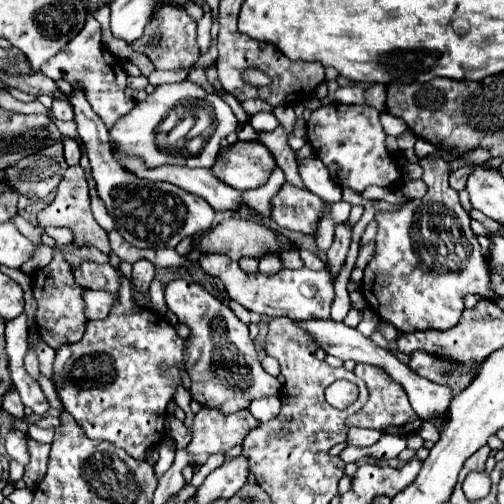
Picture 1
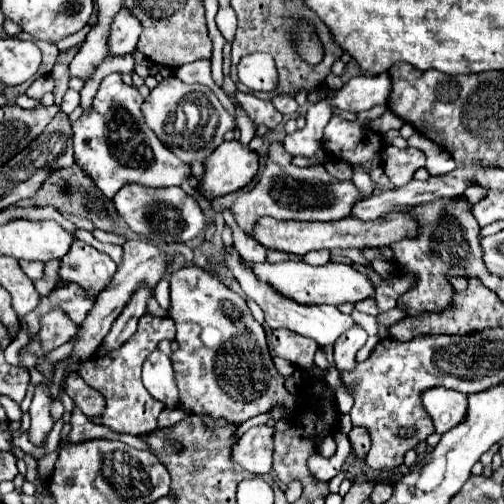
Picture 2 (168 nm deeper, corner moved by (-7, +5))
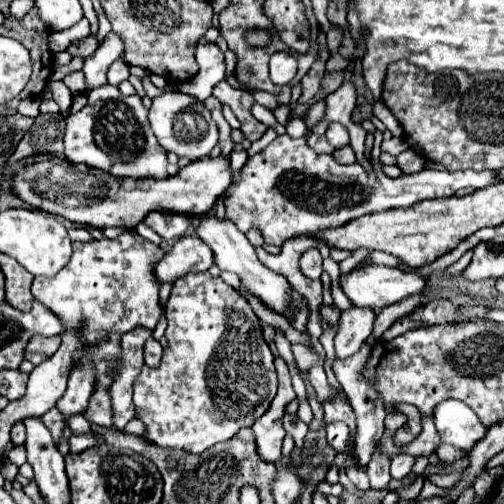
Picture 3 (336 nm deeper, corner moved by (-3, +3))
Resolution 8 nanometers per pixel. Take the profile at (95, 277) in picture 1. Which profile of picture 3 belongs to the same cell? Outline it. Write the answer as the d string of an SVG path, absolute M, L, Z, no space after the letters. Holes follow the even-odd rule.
M125 231L117 239L101 239L91 243L75 241L71 261L57 275L33 279L33 297L61 317L65 329L83 329L87 333L87 347L95 345L103 337L109 339L95 349L97 387L85 413L87 421L91 423L105 427L113 425L107 387L111 385L109 369L119 353L121 335L137 325L155 329L163 317L163 307L159 305L159 281L153 275L153 263L163 257L163 253L163 247L153 245L135 231Z

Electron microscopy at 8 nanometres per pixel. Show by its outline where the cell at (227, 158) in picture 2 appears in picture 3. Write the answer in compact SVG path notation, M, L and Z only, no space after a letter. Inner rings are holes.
M201 157L179 169L167 179L113 179L109 173L89 169L85 165L71 165L69 161L41 161L21 171L15 181L15 193L31 207L61 215L69 221L89 227L123 227L135 229L149 211L175 211L185 215L201 215L211 211L217 197L233 183L229 157Z

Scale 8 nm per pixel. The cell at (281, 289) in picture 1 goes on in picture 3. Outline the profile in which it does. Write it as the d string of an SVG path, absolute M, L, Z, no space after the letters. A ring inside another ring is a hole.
M369 265L369 267L357 267L347 275L339 275L339 285L341 285L343 293L351 299L353 305L369 307L373 311L379 311L379 309L383 309L383 307L387 307L391 303L397 303L397 301L401 301L401 299L405 299L409 295L425 291L427 279L417 275L417 273L403 273L403 271L395 269L395 267Z

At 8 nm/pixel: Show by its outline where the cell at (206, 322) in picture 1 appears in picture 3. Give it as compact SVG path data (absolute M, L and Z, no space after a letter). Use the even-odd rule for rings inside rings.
M187 273L185 277L177 279L173 283L169 301L165 305L165 315L167 315L167 331L165 331L165 339L167 339L167 347L163 349L163 359L159 369L147 369L143 367L141 375L137 377L135 385L133 385L133 403L137 409L137 417L145 423L147 431L145 431L145 439L161 445L161 447L171 447L171 449L185 449L189 453L203 453L205 449L209 449L211 445L219 443L219 441L227 441L231 439L239 429L243 427L251 427L271 405L273 397L277 395L277 373L273 367L273 355L263 339L261 333L261 323L257 319L257 315L253 313L251 305L233 289L229 287L221 277L211 277L211 273Z

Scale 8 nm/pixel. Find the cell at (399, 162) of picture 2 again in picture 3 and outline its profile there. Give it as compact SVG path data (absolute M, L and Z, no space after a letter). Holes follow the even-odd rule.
M407 149L407 151L397 155L397 167L403 173L417 173L425 167L425 163L427 163L427 159L421 153L413 151L413 149Z

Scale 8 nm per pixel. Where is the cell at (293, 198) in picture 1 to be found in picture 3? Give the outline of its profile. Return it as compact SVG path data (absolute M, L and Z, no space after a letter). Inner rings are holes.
M287 133L279 135L275 141L271 141L261 153L249 157L249 161L243 165L239 183L235 183L225 199L225 211L227 219L237 225L239 231L247 233L249 229L259 229L265 243L269 245L283 245L289 237L297 235L311 235L319 229L327 227L339 227L355 217L385 211L391 207L407 207L415 201L423 199L435 199L435 197L451 197L459 189L473 187L473 189L485 189L487 185L495 185L499 181L497 171L485 169L485 171L443 171L443 169L423 169L413 175L401 175L399 179L389 179L383 171L373 171L367 175L359 163L355 165L339 165L329 155L317 155L305 141L291 139Z

